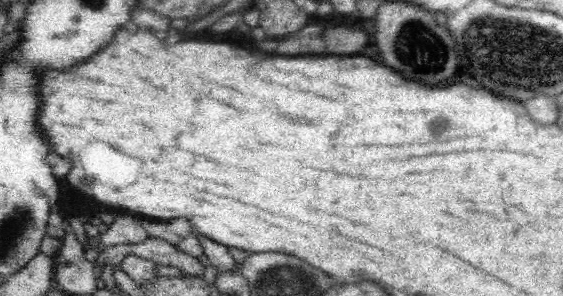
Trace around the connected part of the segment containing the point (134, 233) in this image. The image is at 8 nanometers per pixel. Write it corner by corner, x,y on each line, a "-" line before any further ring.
116,216
105,233
97,236
104,248
118,244
136,244
150,239
150,235
141,223
129,216

